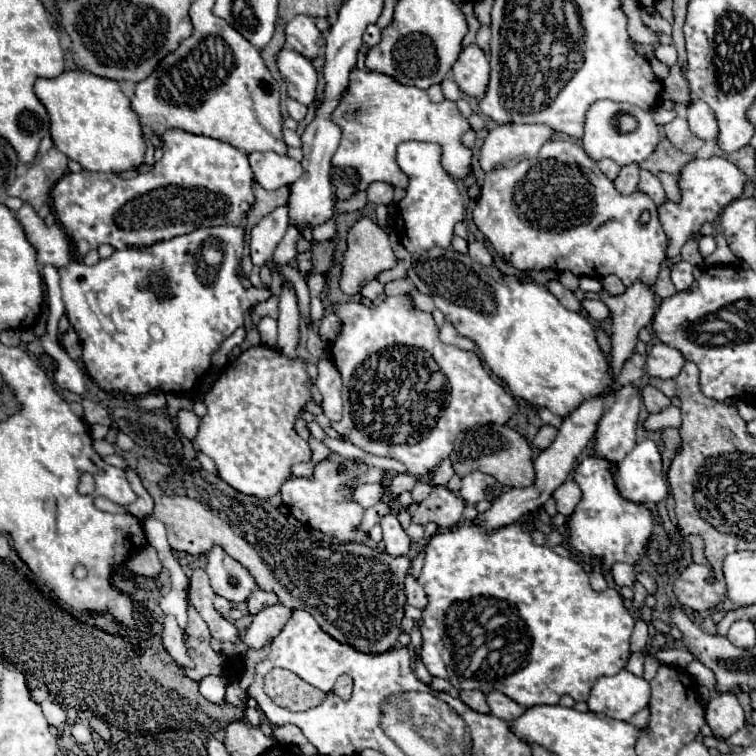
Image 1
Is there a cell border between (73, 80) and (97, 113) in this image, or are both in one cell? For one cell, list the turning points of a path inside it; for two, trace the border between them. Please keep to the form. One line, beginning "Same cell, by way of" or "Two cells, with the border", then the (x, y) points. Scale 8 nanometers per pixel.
Same cell, by way of (85, 95)

